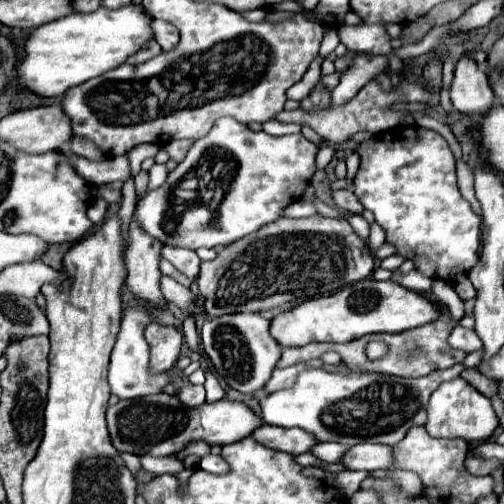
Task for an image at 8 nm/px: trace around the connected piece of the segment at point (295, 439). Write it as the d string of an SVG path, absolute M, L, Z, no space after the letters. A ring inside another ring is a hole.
M263 424L257 430L253 430L251 436L255 438L255 442L261 442L267 448L281 450L287 454L303 454L313 444L317 444L317 440L303 430L279 428L279 426L269 426L269 424Z

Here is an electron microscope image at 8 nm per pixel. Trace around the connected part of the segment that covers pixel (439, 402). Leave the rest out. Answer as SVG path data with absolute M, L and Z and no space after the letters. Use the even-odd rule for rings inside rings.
M455 378L451 382L441 384L429 400L427 406L427 424L425 430L435 438L461 438L469 446L475 446L479 442L485 442L493 436L499 420L491 406L491 400L473 390L463 378Z

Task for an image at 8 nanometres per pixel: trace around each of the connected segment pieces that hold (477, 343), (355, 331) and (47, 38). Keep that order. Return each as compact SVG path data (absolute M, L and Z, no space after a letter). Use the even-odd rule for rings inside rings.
M457 326L451 336L449 336L449 344L453 348L459 348L459 350L465 350L465 352L473 352L477 348L483 346L481 338L475 334L475 330L469 330L469 328L463 328L463 326Z
M361 280L343 290L297 304L271 320L271 334L283 348L305 346L309 342L351 342L375 332L403 332L435 320L439 310L419 292L397 286L395 282Z
M129 4L117 10L107 10L99 8L89 14L69 14L67 18L53 20L49 24L43 24L35 28L29 38L25 40L25 58L17 66L17 76L19 76L19 86L27 92L33 92L43 98L55 98L61 96L65 90L83 84L95 76L101 76L103 72L109 72L123 64L131 54L135 54L149 38L153 38L153 32L149 28L151 18L145 14L141 6Z

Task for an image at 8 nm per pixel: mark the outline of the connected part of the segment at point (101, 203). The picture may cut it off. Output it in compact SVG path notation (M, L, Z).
M98 199L93 205L88 207L87 216L89 220L95 222L95 226L101 224L101 218L105 218L107 212L108 204L103 199Z

